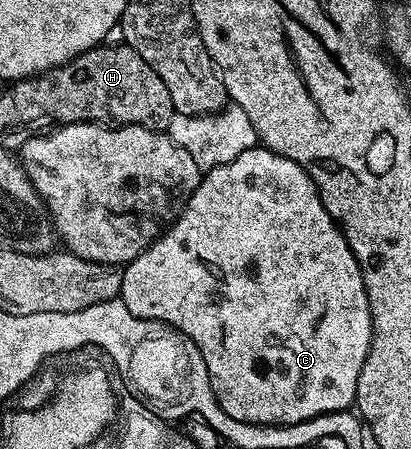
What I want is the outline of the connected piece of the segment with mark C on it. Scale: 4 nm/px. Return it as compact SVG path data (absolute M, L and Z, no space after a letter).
M256 148L241 152L237 160L221 164L206 171L199 179L199 186L187 202L187 207L179 213L174 223L156 238L154 244L145 248L132 262L122 267L123 283L119 289L121 300L129 312L138 318L148 318L154 322L169 324L179 330L201 352L205 368L209 372L209 384L217 404L233 420L251 422L253 425L287 426L309 421L325 413L346 411L354 403L357 392L357 376L361 376L361 364L371 347L371 309L367 299L367 289L363 283L363 273L345 240L339 223L335 222L325 208L319 189L303 167L280 154L266 148Z

